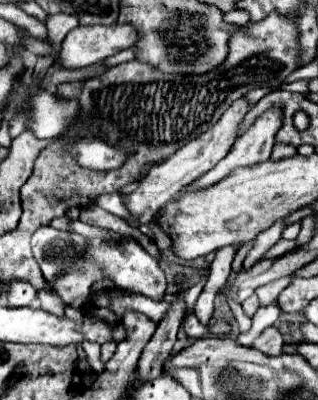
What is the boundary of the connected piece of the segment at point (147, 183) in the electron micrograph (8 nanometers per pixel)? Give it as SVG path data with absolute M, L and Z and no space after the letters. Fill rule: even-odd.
M247 98L235 100L213 128L209 128L207 132L203 132L201 136L197 136L195 140L185 144L181 150L177 150L173 156L169 156L167 162L163 162L159 166L153 166L151 172L139 184L139 188L135 192L127 194L125 208L131 214L127 218L127 222L133 228L139 228L141 224L149 224L157 213L157 208L161 208L161 204L167 204L169 200L173 200L173 196L181 194L181 190L185 190L187 184L195 182L199 176L209 172L231 150L231 146L235 144L235 138L239 134L239 126L241 126L241 122L243 122L243 118L245 118L245 114L249 110L251 110L251 104L249 104Z

